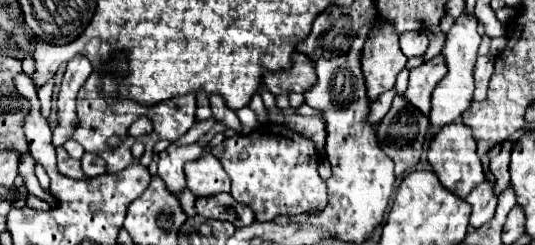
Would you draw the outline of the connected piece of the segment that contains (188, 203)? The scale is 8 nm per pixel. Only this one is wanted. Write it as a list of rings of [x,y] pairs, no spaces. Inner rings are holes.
[[[184,190],[182,194],[178,194],[178,198],[180,198],[180,204],[182,204],[184,212],[186,212],[188,216],[196,216],[196,208],[194,208],[196,198],[194,198],[194,194],[190,194],[190,190]]]

